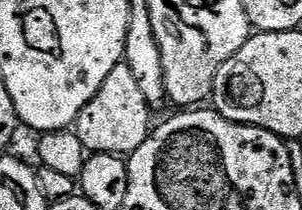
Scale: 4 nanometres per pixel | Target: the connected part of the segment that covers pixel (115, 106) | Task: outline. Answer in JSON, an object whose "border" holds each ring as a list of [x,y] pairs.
{"border":[[[123,61],[115,65],[115,69],[111,69],[99,93],[95,93],[95,97],[91,97],[87,105],[83,105],[83,113],[79,113],[75,130],[79,141],[83,141],[86,152],[94,155],[128,157],[135,149],[139,149],[139,145],[143,145],[143,141],[147,141],[151,130],[149,115],[151,109],[147,105],[147,100],[143,98],[131,69]]]}

